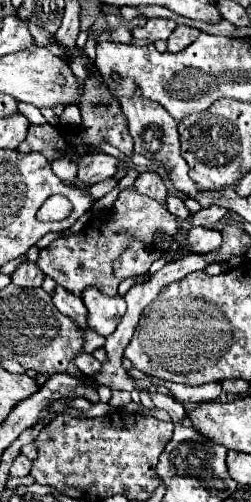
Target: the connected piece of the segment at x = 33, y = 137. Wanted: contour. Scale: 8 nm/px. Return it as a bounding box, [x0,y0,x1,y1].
[19,74,133,161]

